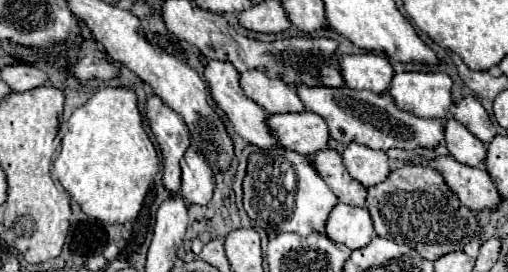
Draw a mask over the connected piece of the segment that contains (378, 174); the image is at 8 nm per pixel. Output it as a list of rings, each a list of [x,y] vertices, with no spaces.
[[[350,143],[344,149],[342,157],[348,173],[364,187],[382,183],[390,173],[388,155],[384,151],[376,151],[360,143]]]

